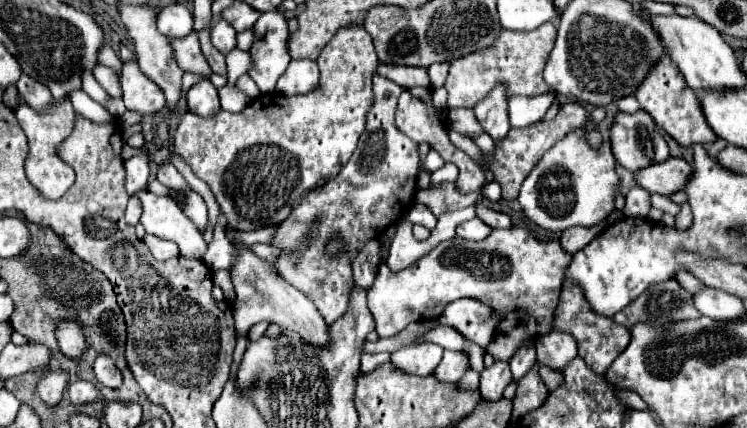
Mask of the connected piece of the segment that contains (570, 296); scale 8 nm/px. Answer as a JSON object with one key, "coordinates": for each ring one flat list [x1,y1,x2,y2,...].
{"coordinates":[[563,282,561,300,559,300,559,306,557,306,555,314,553,314,551,330,565,330,567,334,573,334,573,338,577,342,577,348,579,348,579,356,597,374,605,374,607,368,613,364,613,360,627,348,627,344,631,340,631,334,629,334,627,328,615,324,611,318,597,316,589,308,589,304,585,302,579,286,573,284,573,282]]}

